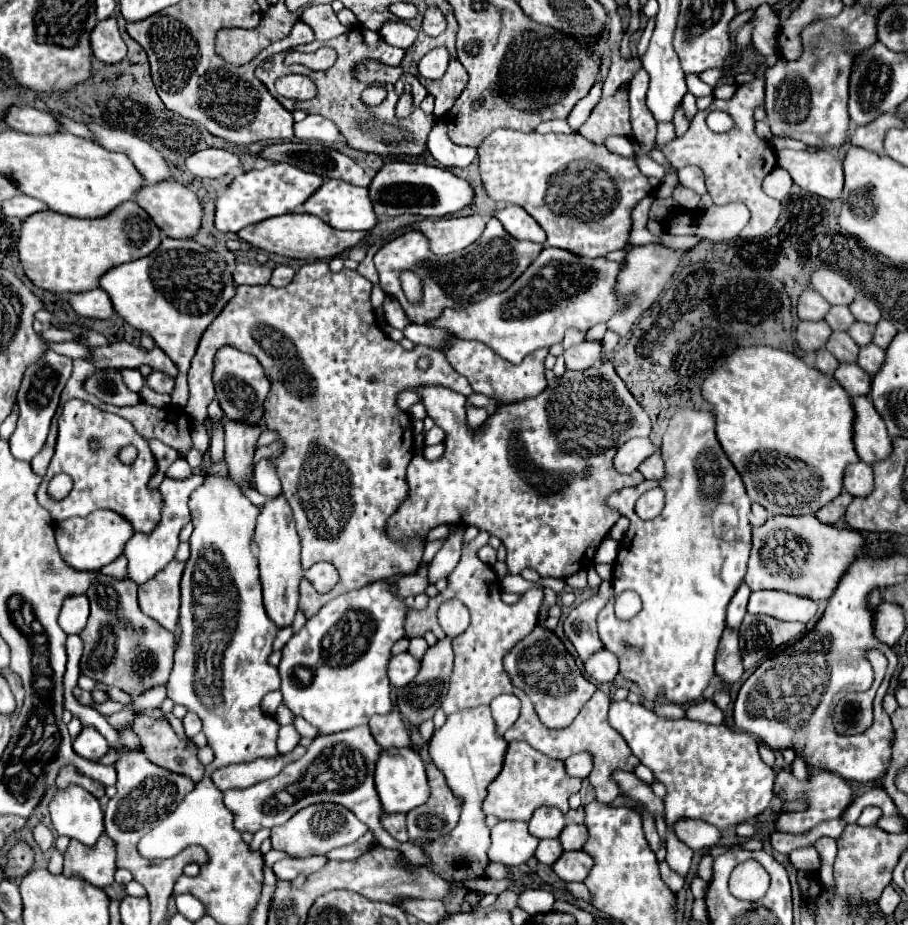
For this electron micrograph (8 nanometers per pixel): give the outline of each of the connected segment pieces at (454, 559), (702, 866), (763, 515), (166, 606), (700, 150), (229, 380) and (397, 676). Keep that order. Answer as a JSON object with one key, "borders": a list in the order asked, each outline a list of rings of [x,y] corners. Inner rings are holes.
{"borders":[[[[461,527],[461,531],[457,535],[453,535],[449,541],[445,541],[445,545],[441,547],[441,551],[431,561],[431,565],[429,565],[429,577],[431,577],[433,583],[439,581],[439,579],[445,579],[455,569],[455,565],[459,563],[463,531],[465,531],[465,527]]],[[[705,855],[701,861],[699,861],[699,867],[697,867],[697,877],[701,877],[703,881],[711,881],[711,863],[713,863],[713,857],[711,855]]],[[[755,503],[755,505],[751,505],[751,513],[749,513],[749,521],[751,521],[751,525],[753,527],[759,527],[759,525],[763,525],[765,521],[767,521],[767,511],[763,511],[763,507],[759,507],[759,503]]],[[[171,561],[159,575],[139,585],[139,607],[145,615],[155,619],[167,631],[177,629],[179,621],[179,603],[181,591],[179,581],[183,575],[185,563]]],[[[753,79],[753,81],[745,83],[745,85],[739,85],[731,99],[727,99],[727,101],[713,99],[711,107],[707,107],[705,111],[699,111],[695,115],[695,119],[691,121],[691,127],[687,129],[687,133],[683,137],[677,137],[677,139],[669,141],[667,145],[659,147],[675,169],[681,169],[685,165],[697,165],[697,167],[703,169],[705,179],[707,179],[707,193],[711,195],[715,205],[745,203],[749,207],[751,221],[739,233],[739,237],[745,237],[745,239],[765,235],[777,223],[777,219],[781,215],[781,203],[777,199],[767,197],[763,193],[763,189],[761,189],[761,181],[777,165],[775,151],[769,145],[769,141],[761,139],[755,133],[753,111],[755,111],[757,105],[763,105],[763,87],[765,87],[763,79]],[[715,109],[727,111],[733,117],[737,131],[713,133],[707,127],[705,117],[709,115],[709,111],[715,111]]],[[[223,347],[219,355],[215,355],[215,389],[217,389],[217,399],[231,421],[245,421],[245,425],[257,427],[263,421],[265,413],[265,399],[269,393],[269,379],[265,377],[265,371],[261,363],[247,353],[235,351],[235,347]]],[[[409,653],[395,655],[389,661],[389,679],[397,687],[409,685],[415,679],[415,675],[419,673],[419,667],[421,667],[421,663],[413,655],[409,655]]]]}

